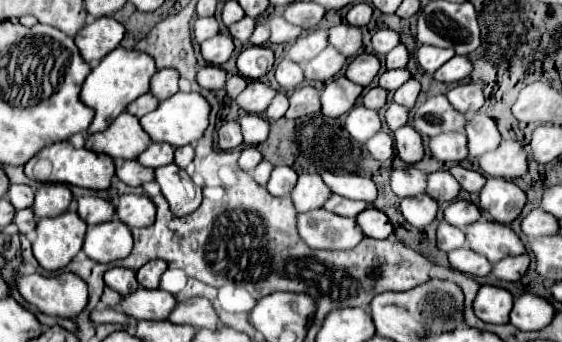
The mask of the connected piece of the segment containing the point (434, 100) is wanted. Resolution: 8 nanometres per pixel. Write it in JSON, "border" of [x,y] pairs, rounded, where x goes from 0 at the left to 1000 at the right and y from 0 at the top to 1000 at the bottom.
{"border":[[[779,275],[762,281],[754,298],[740,304],[726,345],[726,363],[754,398],[772,398],[783,386],[822,380],[829,363],[829,339],[811,333],[811,322],[804,322],[804,310],[794,298],[794,281]]]}

